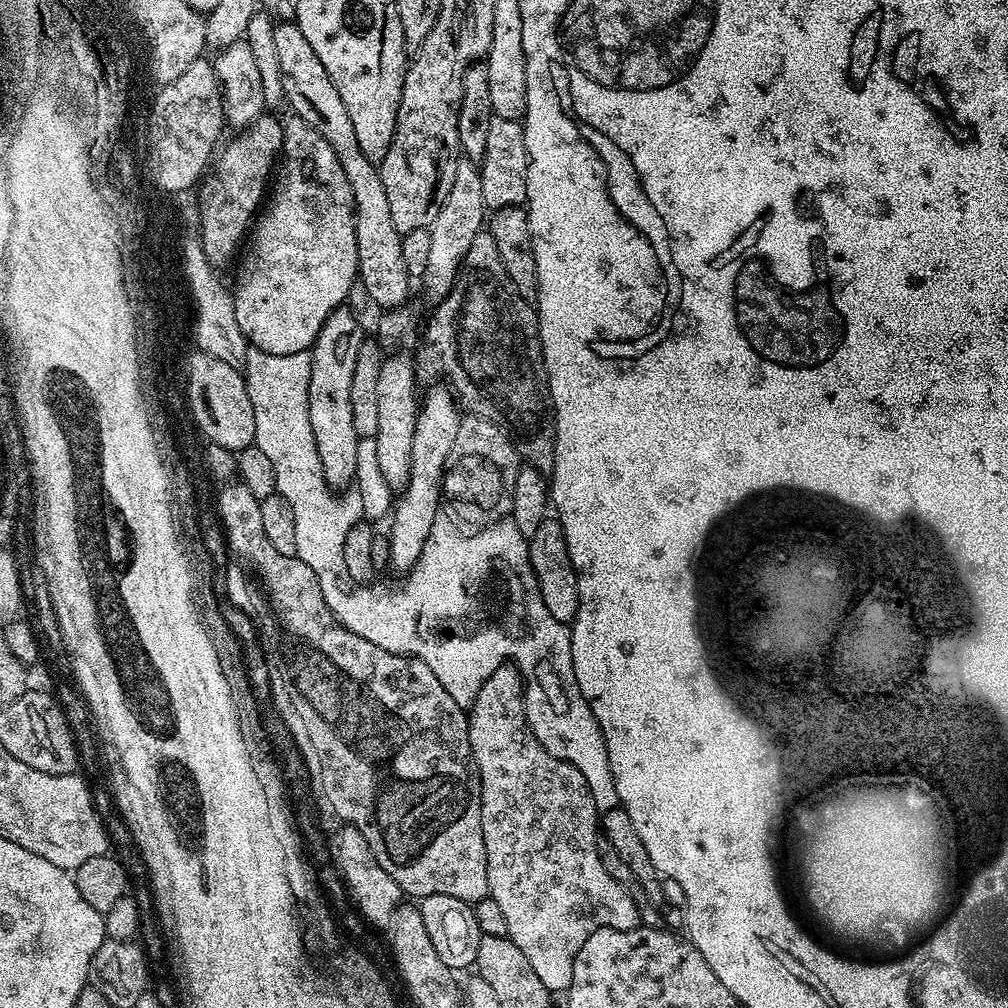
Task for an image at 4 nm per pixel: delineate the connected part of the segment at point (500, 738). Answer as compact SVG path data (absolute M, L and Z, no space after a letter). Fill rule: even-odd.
M511 663L501 664L490 678L478 690L474 698L472 707L467 709L468 733L470 734L470 746L472 747L472 763L476 770L476 775L480 781L480 805L482 806L482 838L486 842L486 874L488 875L488 896L498 902L499 909L502 910L503 917L506 918L507 938L526 954L526 962L530 962L534 974L538 974L538 979L542 986L550 994L567 993L570 982L574 978L574 958L578 958L578 950L582 950L582 942L590 938L603 928L610 930L630 930L641 923L640 912L636 909L636 904L632 901L633 893L629 889L623 888L610 874L606 874L606 866L602 866L602 858L598 858L600 844L596 840L598 836L598 813L592 795L588 793L582 774L574 770L565 760L554 758L543 746L536 741L534 734L528 728L528 723L524 721L524 706L522 703L522 693L524 682L520 679L519 671Z

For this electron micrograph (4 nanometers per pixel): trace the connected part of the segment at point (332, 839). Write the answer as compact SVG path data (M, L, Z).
M340 826L337 829L336 833L331 833L327 837L331 863L339 873L344 887L356 892L358 897L355 900L361 900L359 915L365 916L370 923L387 929L393 923L393 917L402 904L402 893L398 882L394 882L394 878L390 878L390 874L386 874L386 870L382 870L382 866L378 866L378 858L374 858L374 854L370 850L370 842L366 842L366 838L362 838L362 834L357 828Z

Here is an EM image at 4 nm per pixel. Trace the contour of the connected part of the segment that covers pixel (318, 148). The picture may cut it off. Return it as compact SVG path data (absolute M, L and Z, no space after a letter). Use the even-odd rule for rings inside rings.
M296 124L296 204L284 204L284 196L273 192L270 198L276 201L276 208L265 207L259 213L250 232L252 248L245 247L239 261L236 288L232 292L234 315L251 347L275 356L293 356L311 349L313 338L322 330L326 318L330 318L332 311L347 301L344 299L348 291L358 280L356 215L350 182L346 182L346 170L342 170L330 142L326 142L318 130L310 126L300 128L300 124Z

